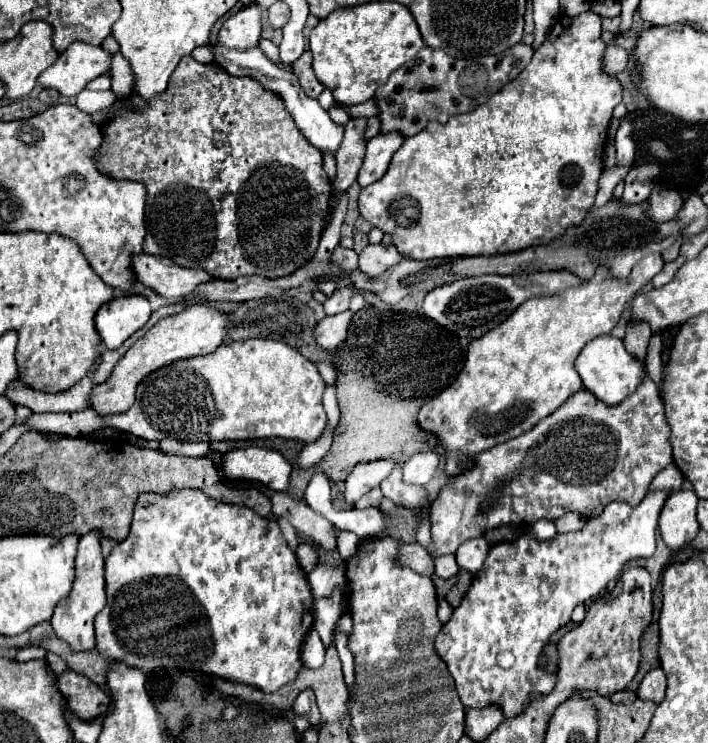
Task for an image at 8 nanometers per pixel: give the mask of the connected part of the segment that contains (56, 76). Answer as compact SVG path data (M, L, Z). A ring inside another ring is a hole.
M74 42L58 60L40 74L38 84L42 88L54 88L62 96L76 96L84 86L106 74L110 68L110 54L100 46Z

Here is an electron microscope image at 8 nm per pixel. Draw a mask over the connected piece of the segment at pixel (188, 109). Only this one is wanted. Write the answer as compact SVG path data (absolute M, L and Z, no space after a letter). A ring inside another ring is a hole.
M186 56L180 60L176 70L172 72L170 86L164 94L154 96L150 102L142 102L138 96L130 96L130 100L138 110L136 112L122 110L120 114L110 118L110 122L106 122L104 132L102 132L104 142L102 142L102 148L98 150L96 162L104 172L108 172L114 178L138 180L146 184L146 222L144 222L146 238L142 244L146 254L166 256L174 260L174 264L184 266L184 268L202 268L212 278L218 278L218 280L236 280L240 276L254 276L254 274L264 276L264 278L282 278L282 276L290 276L292 272L296 272L298 268L302 268L314 258L314 252L326 228L332 186L322 166L322 152L314 148L302 136L290 112L286 110L284 100L278 94L262 88L262 84L258 84L254 78L230 76L220 64L214 64L214 62L200 64L192 60L190 56Z

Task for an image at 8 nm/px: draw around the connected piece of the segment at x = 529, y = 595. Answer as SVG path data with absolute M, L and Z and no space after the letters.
M652 492L652 494L646 494L646 498L644 498L636 508L630 508L628 504L622 504L622 502L620 502L620 504L618 504L618 502L612 502L612 504L608 504L608 506L604 508L604 512L602 512L600 516L590 518L590 520L584 524L584 528L578 530L578 532L572 532L572 534L556 534L552 540L544 540L544 542L532 540L531 536L524 533L512 542L512 544L498 544L498 546L492 546L492 548L490 548L490 554L488 554L488 558L486 558L482 570L476 572L470 590L468 590L466 596L462 598L460 606L454 608L452 618L442 626L440 634L436 636L436 644L434 644L436 652L440 654L440 658L448 664L448 670L450 670L454 682L456 682L460 700L462 700L462 704L464 704L466 708L482 708L482 706L488 706L488 704L500 704L500 708L504 710L504 716L510 718L510 716L520 714L520 712L526 708L526 704L528 704L528 700L530 700L532 694L548 694L548 692L554 688L554 682L556 682L554 676L552 676L552 674L546 674L544 670L538 668L538 656L540 656L540 652L542 652L542 646L548 642L548 638L550 638L560 626L564 626L564 624L570 622L570 614L572 614L574 606L576 606L576 604L582 604L582 602L586 602L586 600L590 600L590 598L594 598L594 596L598 596L612 580L616 580L616 578L620 576L620 570L622 570L622 566L624 566L628 560L632 560L632 558L648 558L648 556L654 552L654 548L656 548L654 532L656 532L658 516L660 516L660 510L662 510L666 498L668 498L666 492Z

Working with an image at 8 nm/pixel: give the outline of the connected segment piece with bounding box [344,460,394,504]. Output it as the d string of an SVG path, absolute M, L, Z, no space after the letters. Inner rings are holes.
M374 460L372 464L356 464L344 482L346 502L348 504L358 502L370 488L378 486L392 472L392 466L394 466L392 460Z

